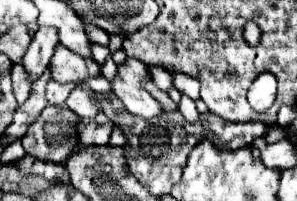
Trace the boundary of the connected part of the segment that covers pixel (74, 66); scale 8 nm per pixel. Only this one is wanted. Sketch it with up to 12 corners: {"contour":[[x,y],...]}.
{"contour":[[56,45],[50,73],[58,83],[98,77],[100,65]]}

